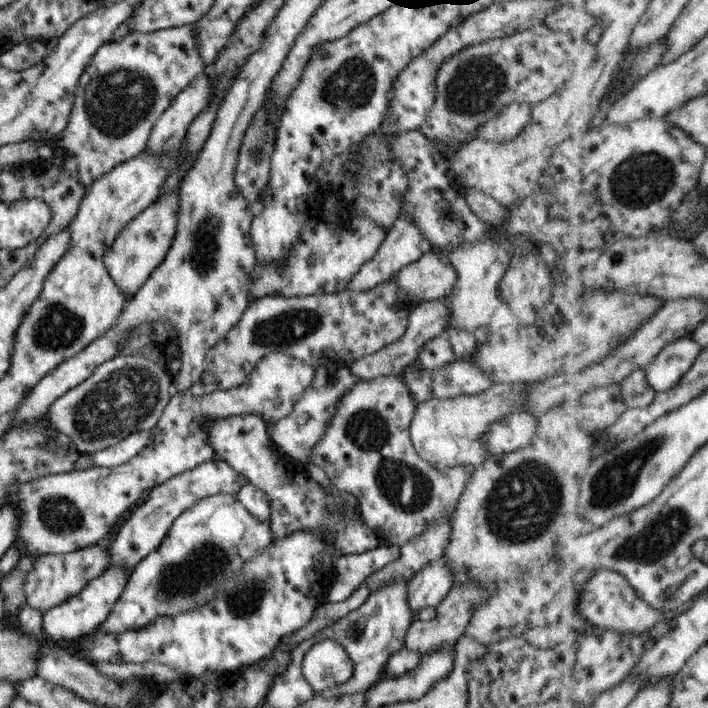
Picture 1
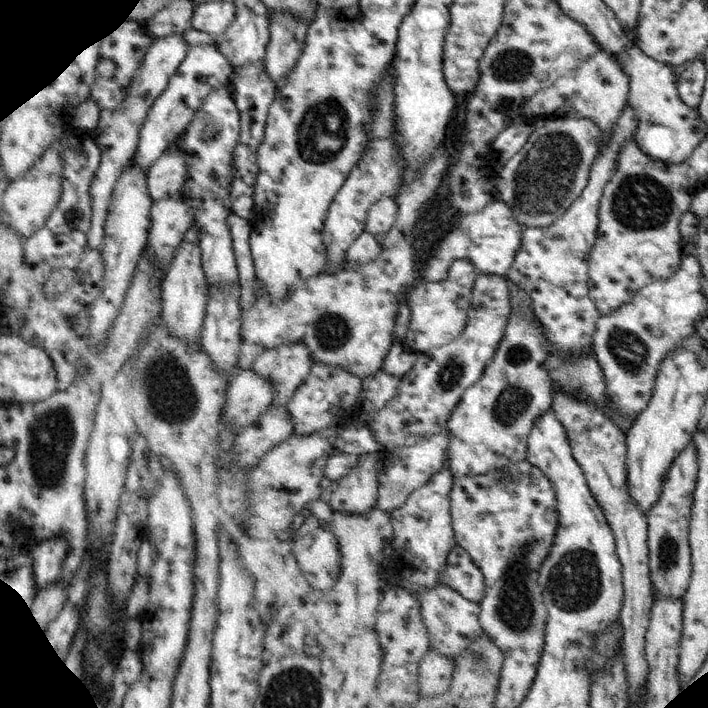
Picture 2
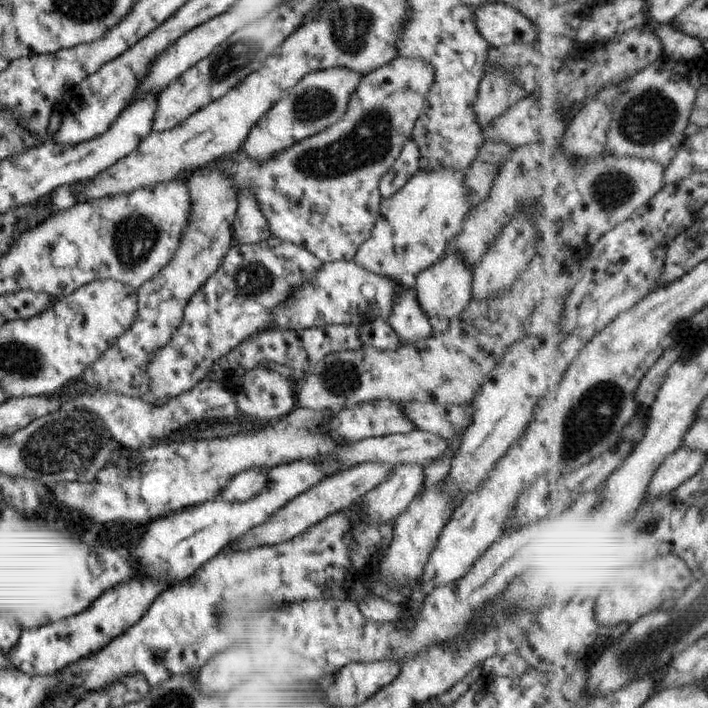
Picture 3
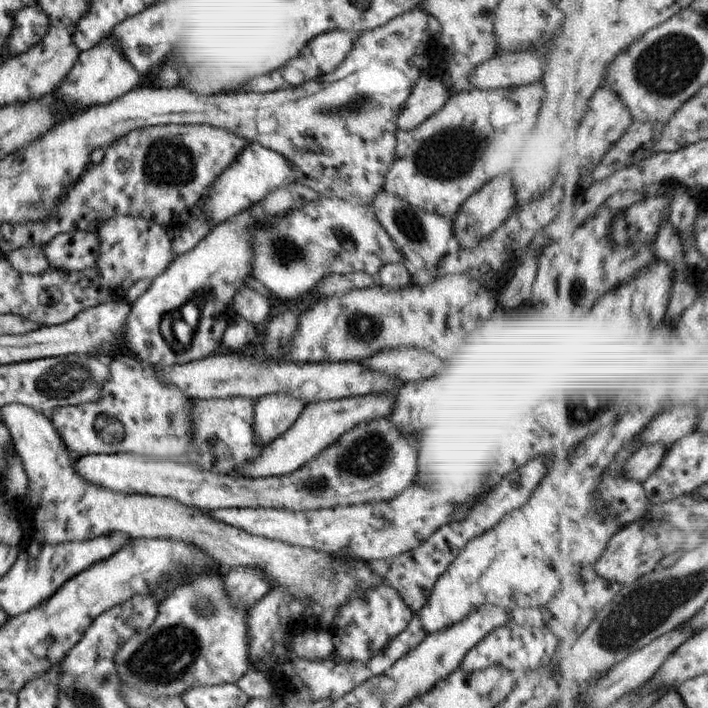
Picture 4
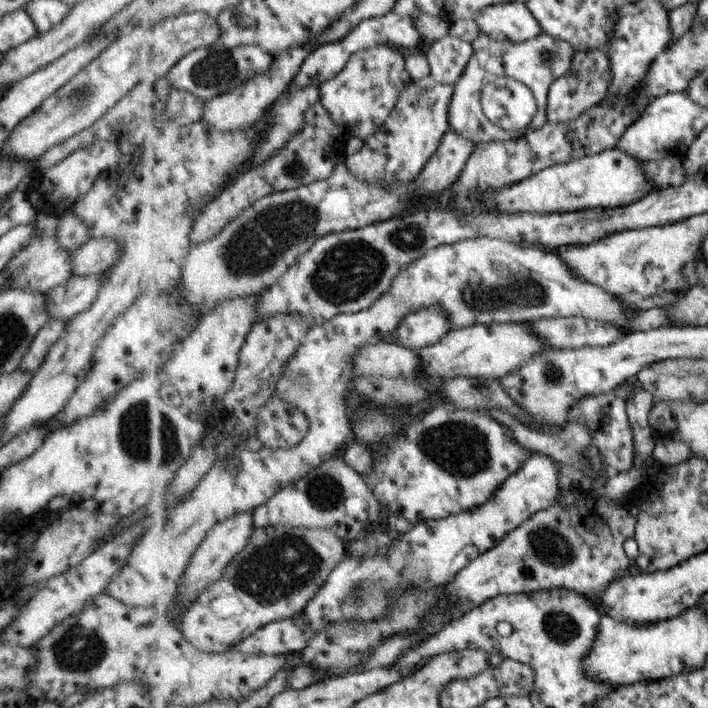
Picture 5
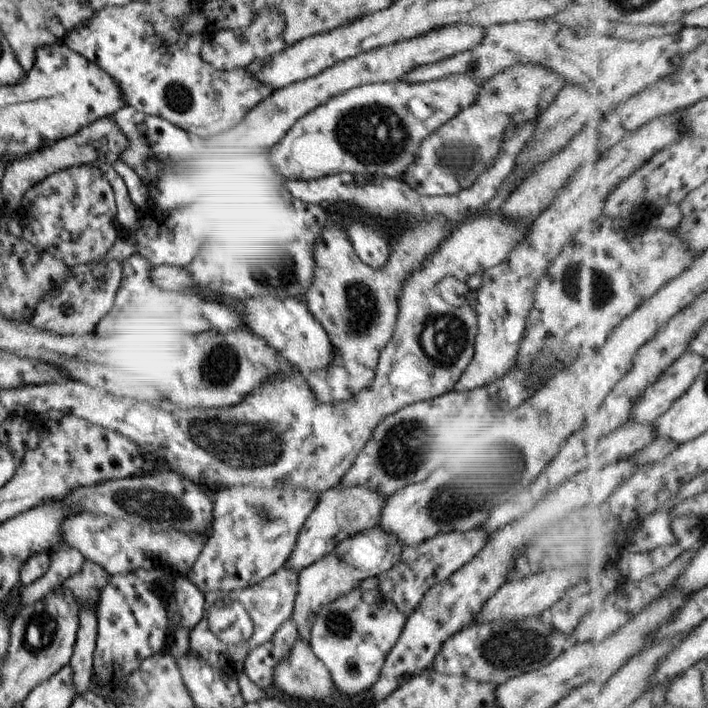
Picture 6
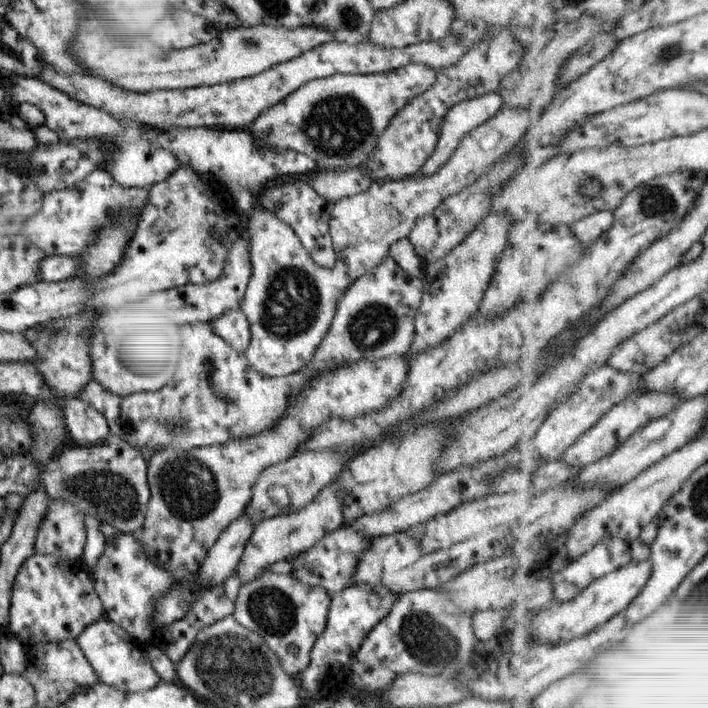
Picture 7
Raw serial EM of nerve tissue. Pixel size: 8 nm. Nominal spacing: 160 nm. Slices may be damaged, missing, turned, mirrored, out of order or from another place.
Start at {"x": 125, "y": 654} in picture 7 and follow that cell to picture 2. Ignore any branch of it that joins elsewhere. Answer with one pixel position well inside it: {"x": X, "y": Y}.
{"x": 213, "y": 17}

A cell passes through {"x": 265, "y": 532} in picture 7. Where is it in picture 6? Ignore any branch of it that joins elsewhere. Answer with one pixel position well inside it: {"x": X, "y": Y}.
{"x": 368, "y": 554}

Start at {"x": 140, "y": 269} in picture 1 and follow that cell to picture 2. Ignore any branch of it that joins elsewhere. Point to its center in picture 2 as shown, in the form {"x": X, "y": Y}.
{"x": 630, "y": 342}

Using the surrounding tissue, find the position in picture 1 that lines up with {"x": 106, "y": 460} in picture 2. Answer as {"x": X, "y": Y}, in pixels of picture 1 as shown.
{"x": 622, "y": 481}

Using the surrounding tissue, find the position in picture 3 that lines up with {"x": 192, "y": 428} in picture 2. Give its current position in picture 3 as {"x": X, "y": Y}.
{"x": 519, "y": 466}

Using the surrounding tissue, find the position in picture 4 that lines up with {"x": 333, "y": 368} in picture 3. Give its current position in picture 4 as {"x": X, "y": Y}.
{"x": 356, "y": 316}

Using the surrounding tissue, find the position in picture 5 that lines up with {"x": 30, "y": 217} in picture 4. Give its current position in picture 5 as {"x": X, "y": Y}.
{"x": 695, "y": 491}

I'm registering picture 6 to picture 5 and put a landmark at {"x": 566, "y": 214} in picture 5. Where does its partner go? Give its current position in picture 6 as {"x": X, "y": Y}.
{"x": 175, "y": 512}

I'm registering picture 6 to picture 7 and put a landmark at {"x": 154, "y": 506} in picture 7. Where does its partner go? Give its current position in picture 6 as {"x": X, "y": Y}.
{"x": 220, "y": 526}

